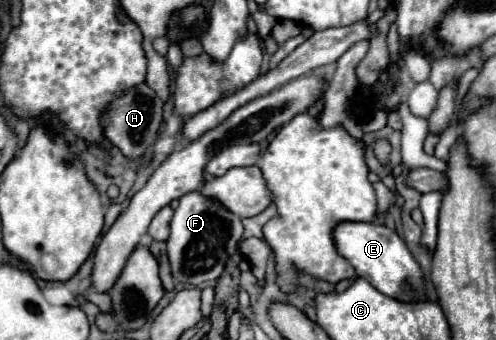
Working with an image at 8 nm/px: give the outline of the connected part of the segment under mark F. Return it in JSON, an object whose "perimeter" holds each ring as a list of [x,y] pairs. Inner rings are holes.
{"perimeter":[[[189,192],[179,198],[179,208],[171,220],[171,234],[167,238],[167,256],[171,274],[177,284],[199,286],[207,280],[217,280],[225,268],[229,256],[237,250],[243,236],[241,218],[227,212],[215,200],[203,200],[199,192]]]}

